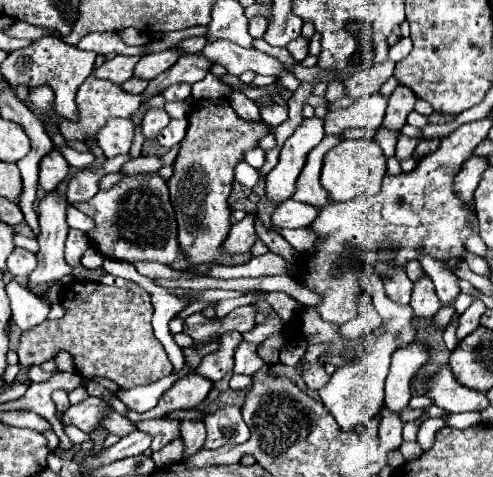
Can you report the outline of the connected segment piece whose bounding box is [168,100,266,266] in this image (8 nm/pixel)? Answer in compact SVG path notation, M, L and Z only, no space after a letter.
M202 100L198 108L192 110L188 118L188 132L186 138L180 142L180 152L174 162L174 176L168 180L172 206L176 210L176 222L178 222L178 244L180 252L186 256L186 260L192 266L200 264L222 264L222 266L236 266L236 264L248 264L248 254L226 254L222 252L222 244L230 232L230 208L228 208L228 196L232 190L234 180L234 166L244 158L244 152L250 148L256 148L256 142L266 134L266 128L262 122L244 122L238 120L233 108L226 102L220 100L214 104L212 100Z

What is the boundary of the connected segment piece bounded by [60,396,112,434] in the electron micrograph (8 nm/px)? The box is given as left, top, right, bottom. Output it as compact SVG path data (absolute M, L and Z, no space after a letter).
M90 396L84 402L70 406L62 414L60 422L62 422L62 426L76 426L82 432L92 434L96 428L100 428L100 414L104 414L108 410L112 410L112 408L104 400Z

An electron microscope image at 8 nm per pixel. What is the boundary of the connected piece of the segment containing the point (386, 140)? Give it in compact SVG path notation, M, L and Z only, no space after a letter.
M384 126L378 128L376 132L376 142L382 146L382 150L386 152L386 156L394 156L394 150L396 150L396 140L398 140L400 132L392 132L392 130L386 130Z

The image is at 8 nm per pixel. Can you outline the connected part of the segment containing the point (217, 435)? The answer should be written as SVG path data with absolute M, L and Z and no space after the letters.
M224 406L224 408L218 408L216 412L208 414L204 418L204 424L206 424L206 442L204 442L204 448L220 448L224 444L242 444L250 438L250 430L246 426L246 422L242 420L242 412L238 406Z

